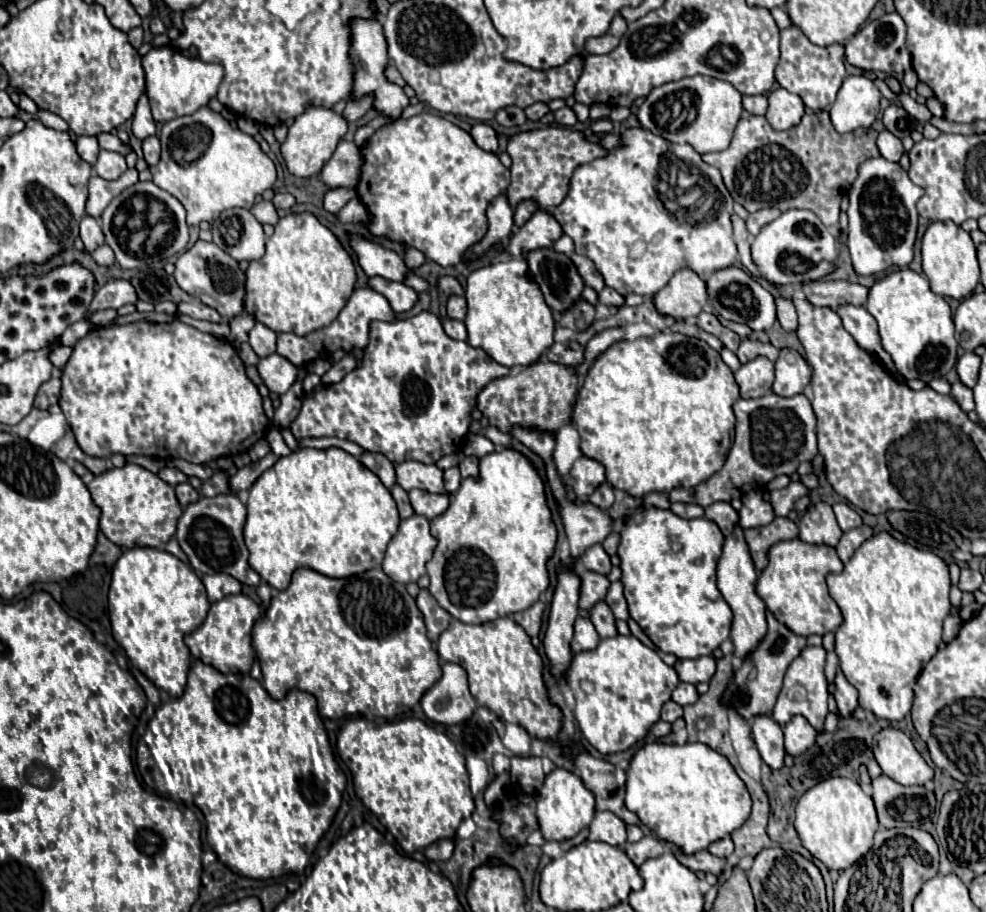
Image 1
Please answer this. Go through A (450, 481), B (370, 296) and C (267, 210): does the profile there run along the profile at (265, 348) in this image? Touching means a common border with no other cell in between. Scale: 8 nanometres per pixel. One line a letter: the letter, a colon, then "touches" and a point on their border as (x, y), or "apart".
A: apart
B: touches (276, 342)
C: apart

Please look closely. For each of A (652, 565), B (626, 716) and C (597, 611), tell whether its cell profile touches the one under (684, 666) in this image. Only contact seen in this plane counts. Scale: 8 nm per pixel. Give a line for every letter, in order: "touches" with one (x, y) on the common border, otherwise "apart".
A: touches (694, 659)
B: touches (677, 674)
C: apart

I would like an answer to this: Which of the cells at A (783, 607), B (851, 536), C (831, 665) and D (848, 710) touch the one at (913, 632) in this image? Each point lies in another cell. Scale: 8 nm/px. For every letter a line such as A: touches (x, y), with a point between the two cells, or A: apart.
A: touches (833, 598)
B: touches (859, 546)
C: touches (837, 658)
D: touches (851, 684)

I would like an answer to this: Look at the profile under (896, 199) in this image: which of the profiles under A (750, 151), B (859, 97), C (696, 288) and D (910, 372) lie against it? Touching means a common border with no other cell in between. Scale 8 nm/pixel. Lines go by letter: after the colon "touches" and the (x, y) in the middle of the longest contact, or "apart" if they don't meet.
A: touches (857, 169)
B: apart
C: apart
D: touches (896, 267)

